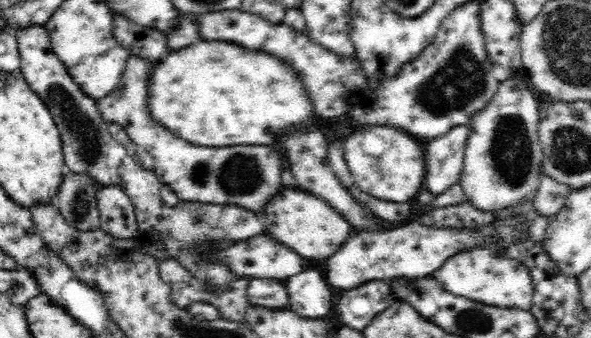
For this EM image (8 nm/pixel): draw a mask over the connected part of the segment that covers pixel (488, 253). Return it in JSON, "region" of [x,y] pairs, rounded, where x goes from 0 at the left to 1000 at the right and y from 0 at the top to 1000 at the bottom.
{"region":[[[826,728],[802,731],[763,757],[731,820],[763,873],[783,876],[821,902],[883,917],[897,917],[900,905],[905,849],[897,802],[876,766],[846,757],[844,746]]]}

